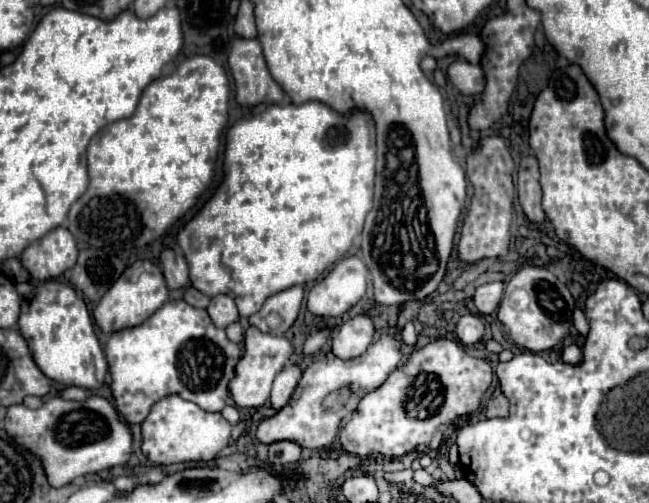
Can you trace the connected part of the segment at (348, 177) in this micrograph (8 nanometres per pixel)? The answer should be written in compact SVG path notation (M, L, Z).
M307 101L303 105L293 105L288 103L282 105L270 105L260 114L255 114L247 118L239 119L237 123L233 123L227 131L225 137L225 179L223 183L217 187L215 195L201 207L201 211L195 215L195 219L191 219L187 225L183 225L183 229L177 233L177 243L183 249L183 255L187 259L189 265L189 277L191 283L197 291L205 293L207 297L215 297L219 293L231 295L237 303L239 315L241 317L251 317L255 311L259 311L259 307L265 303L267 297L293 287L293 285L305 285L315 281L327 267L331 267L335 261L339 261L341 257L345 257L345 253L349 251L353 237L361 233L363 229L363 221L365 215L369 213L369 209L373 207L373 181L375 181L375 127L373 127L373 119L367 113L355 113L349 117L333 111L331 107L317 103L317 101Z

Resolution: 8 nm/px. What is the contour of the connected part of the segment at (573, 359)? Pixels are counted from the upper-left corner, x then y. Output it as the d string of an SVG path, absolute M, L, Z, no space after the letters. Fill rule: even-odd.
M567 345L563 349L563 361L569 365L575 365L581 361L581 349L577 345Z

